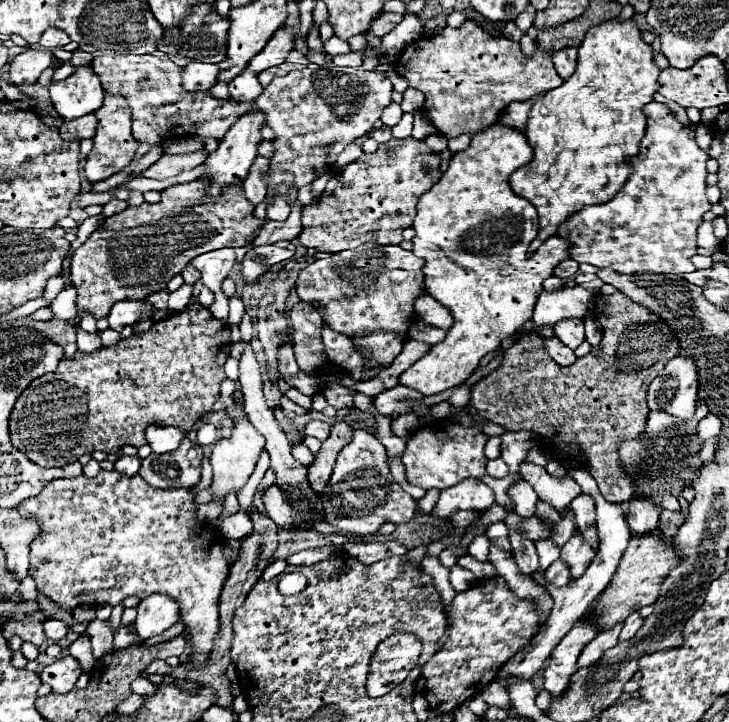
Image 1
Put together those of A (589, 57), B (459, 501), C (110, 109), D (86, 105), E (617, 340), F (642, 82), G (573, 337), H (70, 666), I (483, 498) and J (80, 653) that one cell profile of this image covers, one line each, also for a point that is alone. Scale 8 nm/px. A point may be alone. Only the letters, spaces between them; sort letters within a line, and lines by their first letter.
A F
B I
C
D
E
G
H
J

